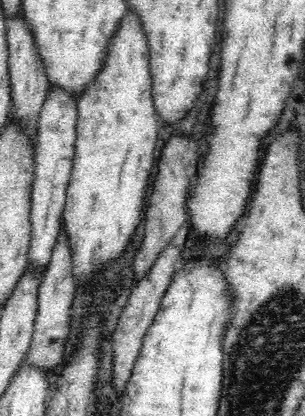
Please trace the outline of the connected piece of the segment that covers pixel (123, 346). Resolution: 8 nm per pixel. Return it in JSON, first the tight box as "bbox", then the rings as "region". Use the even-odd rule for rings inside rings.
{"bbox":[112,241,180,394],"region":[[[172,241],[166,243],[158,258],[155,258],[150,270],[143,274],[143,277],[139,280],[140,282],[132,289],[128,304],[124,308],[124,312],[121,312],[122,316],[119,316],[117,320],[113,332],[114,336],[112,336],[112,344],[114,344],[114,386],[116,386],[118,394],[122,394],[122,390],[125,389],[128,379],[131,377],[135,360],[138,358],[140,347],[143,345],[143,338],[148,327],[154,322],[156,313],[159,312],[160,299],[166,294],[180,261],[180,248],[174,245]]]}

